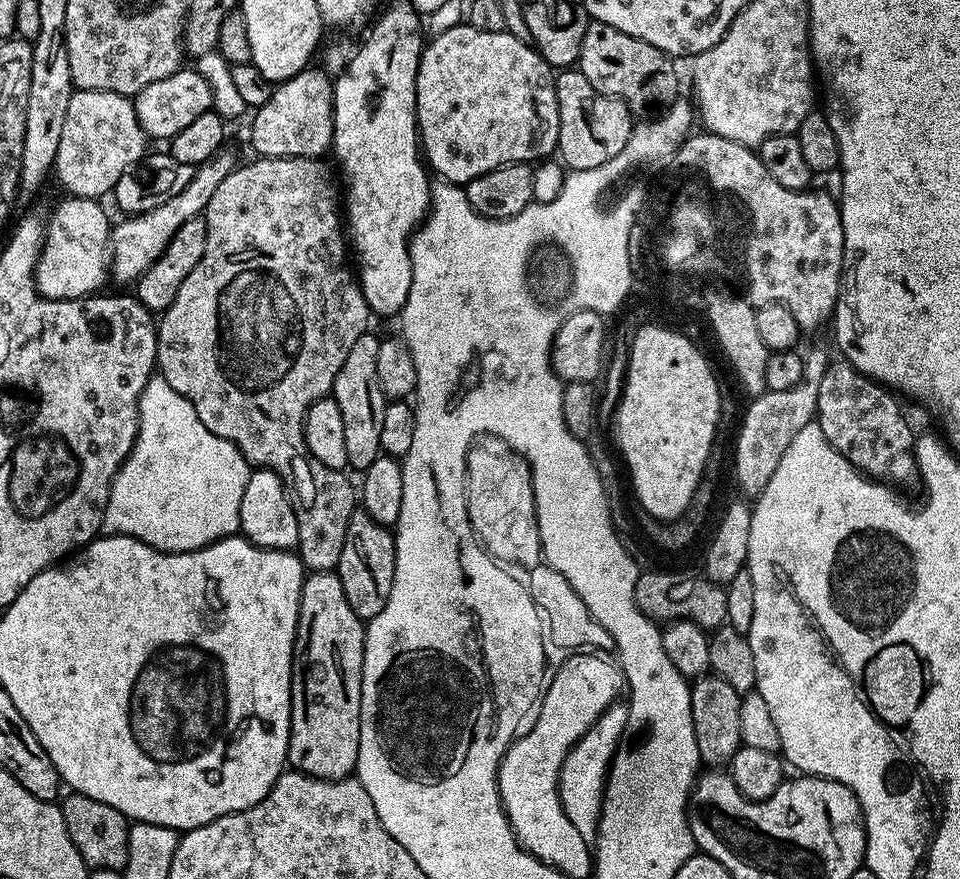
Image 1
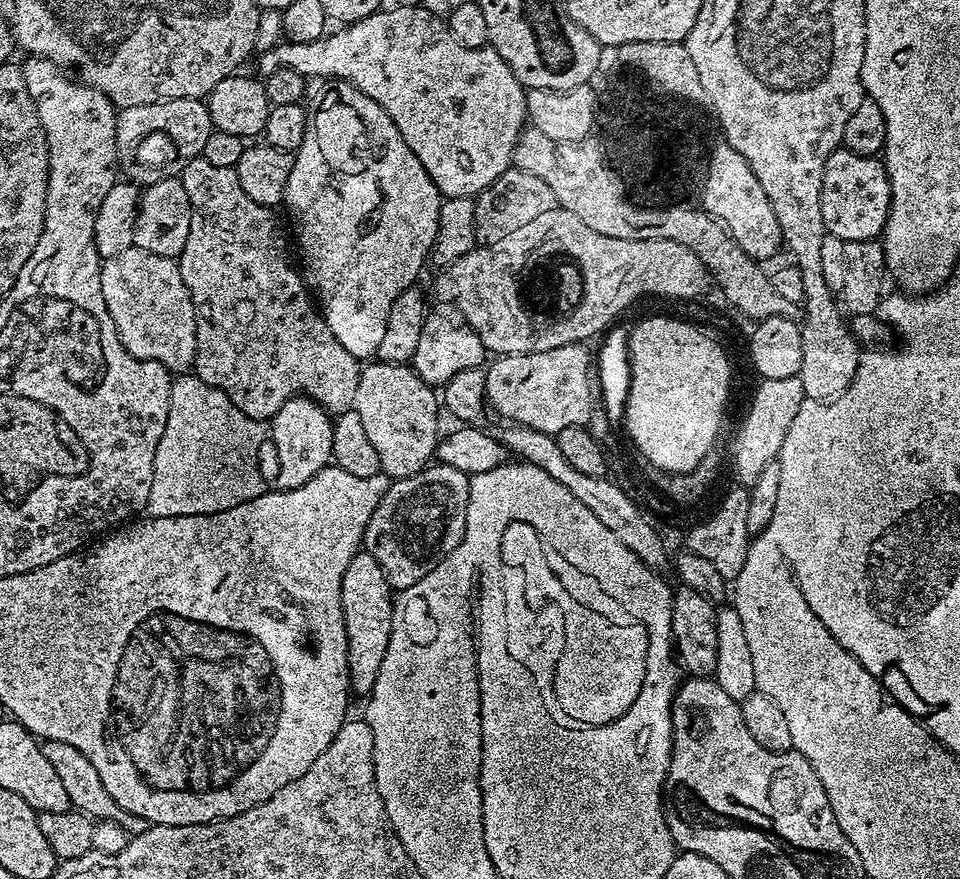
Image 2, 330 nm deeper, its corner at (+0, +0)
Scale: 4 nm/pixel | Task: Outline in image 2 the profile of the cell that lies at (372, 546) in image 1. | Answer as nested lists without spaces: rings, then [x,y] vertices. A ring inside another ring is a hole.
[[[436,462],[414,473],[393,479],[386,494],[374,506],[370,522],[366,522],[363,551],[369,552],[386,574],[386,582],[394,590],[422,582],[444,556],[460,545],[466,530],[469,477],[454,466]]]

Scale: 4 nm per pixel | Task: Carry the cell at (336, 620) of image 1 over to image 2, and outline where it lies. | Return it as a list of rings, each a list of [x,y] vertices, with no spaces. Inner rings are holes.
[[[363,550],[350,558],[350,566],[346,566],[346,574],[342,574],[342,614],[346,622],[346,638],[348,639],[348,679],[353,693],[361,698],[372,694],[372,687],[378,678],[378,670],[382,670],[382,658],[386,658],[386,646],[390,646],[390,630],[392,629],[392,606],[394,589],[386,582],[386,574],[374,558]]]

